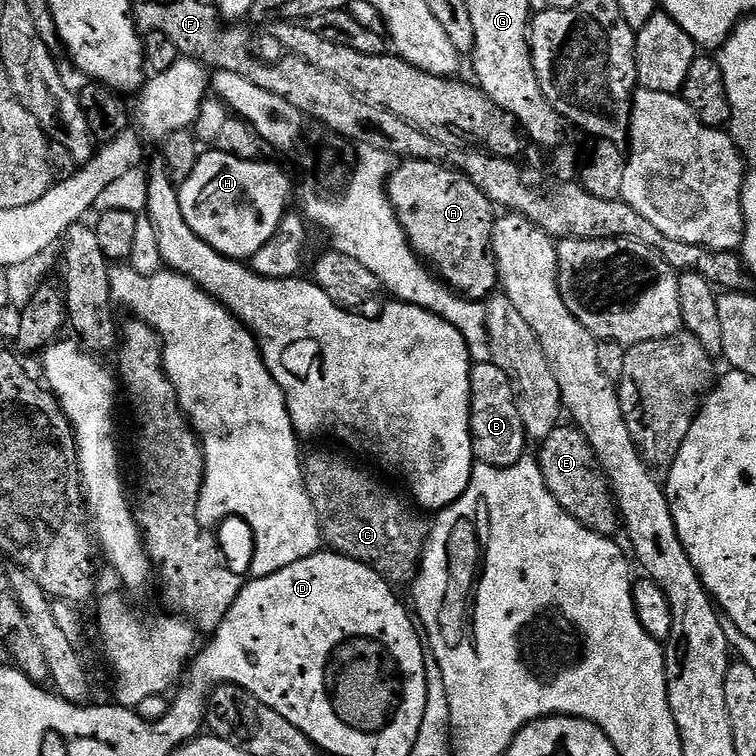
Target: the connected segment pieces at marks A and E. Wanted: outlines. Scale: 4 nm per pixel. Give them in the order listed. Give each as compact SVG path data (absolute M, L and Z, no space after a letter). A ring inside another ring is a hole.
M404 160L397 163L390 173L386 185L388 199L396 210L396 217L412 243L416 255L423 258L429 265L436 264L435 271L439 279L449 288L455 290L466 300L487 301L497 291L500 275L496 269L496 257L492 255L492 235L498 219L494 205L466 173L459 171L443 162L434 160Z
M559 426L554 429L539 445L538 459L542 478L550 494L554 494L566 514L570 514L582 526L586 526L591 532L597 532L599 536L615 537L615 532L621 531L622 517L612 494L612 486L604 475L590 442L581 434L579 428L567 427Z

